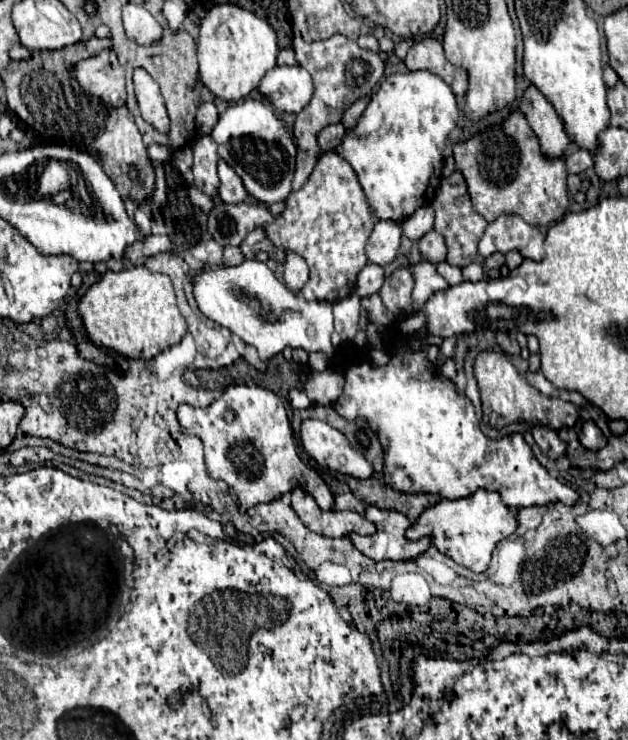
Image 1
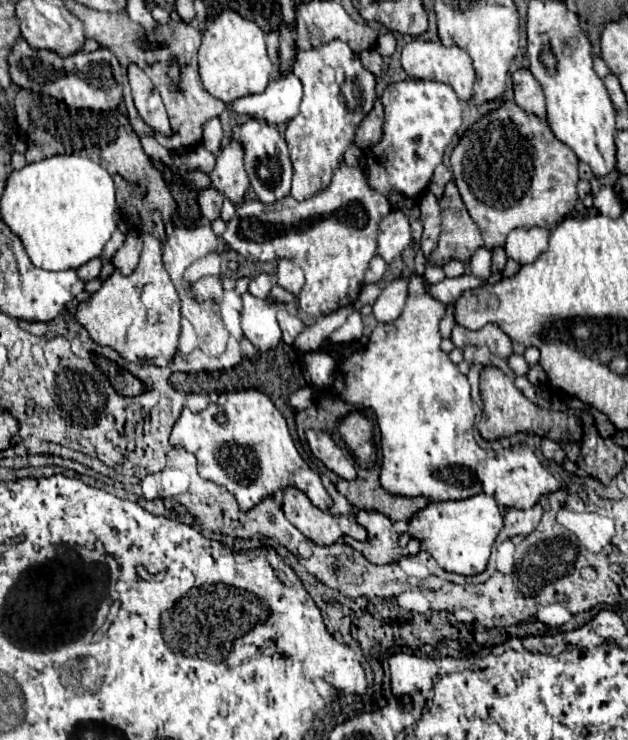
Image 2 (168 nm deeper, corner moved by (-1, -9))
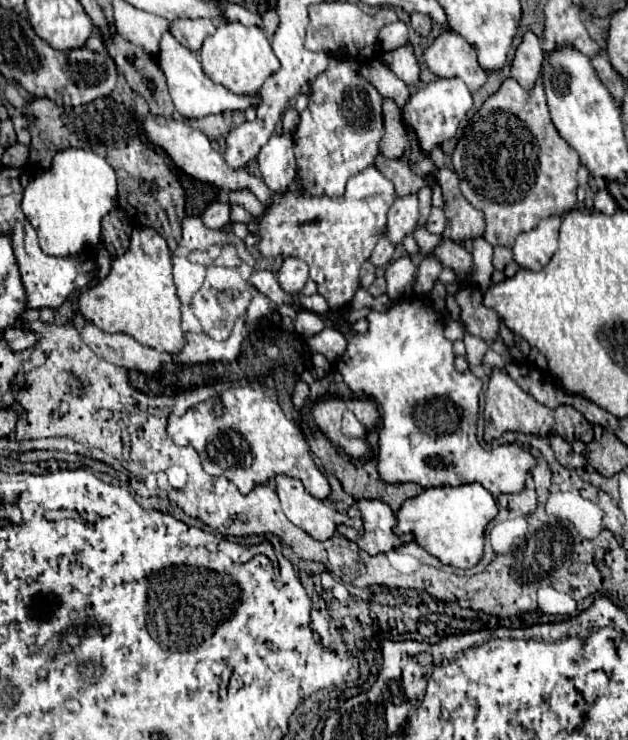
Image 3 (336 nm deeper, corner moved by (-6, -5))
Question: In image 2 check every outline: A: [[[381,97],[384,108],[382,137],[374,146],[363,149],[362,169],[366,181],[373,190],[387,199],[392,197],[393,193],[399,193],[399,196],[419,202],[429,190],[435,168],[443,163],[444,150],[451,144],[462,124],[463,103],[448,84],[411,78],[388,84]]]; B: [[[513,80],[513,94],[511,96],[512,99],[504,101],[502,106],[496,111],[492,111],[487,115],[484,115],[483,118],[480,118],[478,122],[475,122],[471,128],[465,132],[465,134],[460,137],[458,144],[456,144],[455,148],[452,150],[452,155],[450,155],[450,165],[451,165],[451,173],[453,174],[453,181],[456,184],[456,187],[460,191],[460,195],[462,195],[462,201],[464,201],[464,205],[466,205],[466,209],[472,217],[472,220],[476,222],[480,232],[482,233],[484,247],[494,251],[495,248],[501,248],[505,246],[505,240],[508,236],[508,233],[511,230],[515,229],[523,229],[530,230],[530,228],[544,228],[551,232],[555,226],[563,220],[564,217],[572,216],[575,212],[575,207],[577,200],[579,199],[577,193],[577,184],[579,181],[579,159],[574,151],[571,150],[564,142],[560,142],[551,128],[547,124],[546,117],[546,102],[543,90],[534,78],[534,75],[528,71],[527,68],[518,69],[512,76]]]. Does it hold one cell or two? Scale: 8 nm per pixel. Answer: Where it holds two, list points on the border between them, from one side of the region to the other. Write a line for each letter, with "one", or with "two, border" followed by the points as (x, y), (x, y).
A: one
B: two, border (511, 99), (529, 113), (533, 113), (546, 121)

